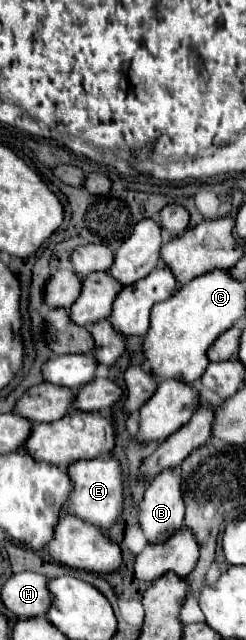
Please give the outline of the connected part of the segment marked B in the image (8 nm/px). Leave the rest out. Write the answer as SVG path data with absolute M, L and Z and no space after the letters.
M165 470L157 474L149 484L139 508L139 524L147 540L167 540L183 526L185 500L181 494L181 476L175 474L175 470Z

